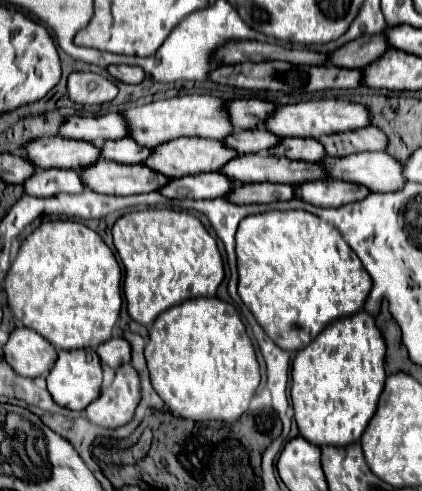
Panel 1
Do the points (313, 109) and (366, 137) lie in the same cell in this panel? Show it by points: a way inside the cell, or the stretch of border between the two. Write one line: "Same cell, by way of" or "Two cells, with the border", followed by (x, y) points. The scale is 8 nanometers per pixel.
Two cells, with the border (319, 139), (321, 136), (324, 135), (357, 131), (361, 128), (366, 128), (367, 126), (372, 125)

